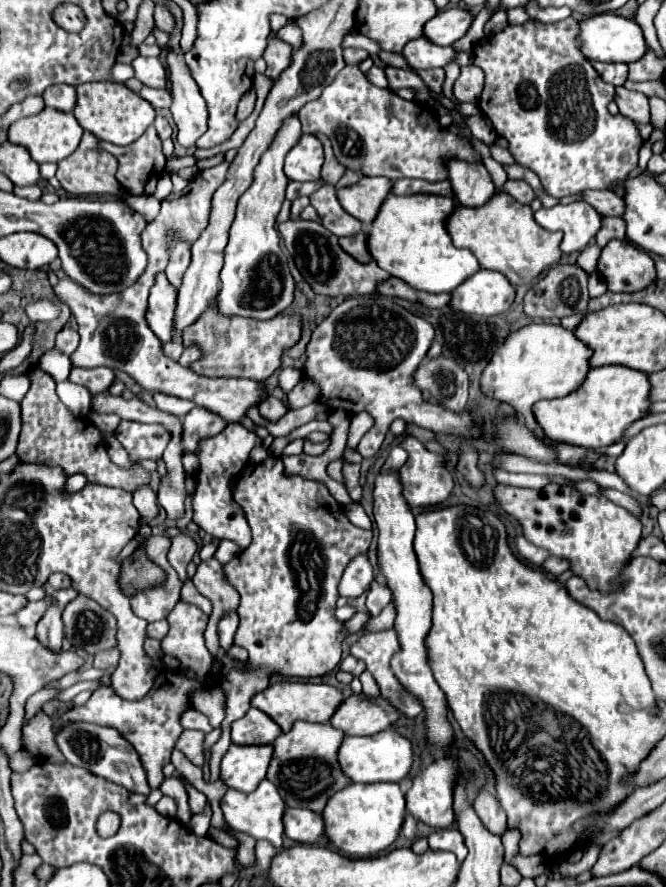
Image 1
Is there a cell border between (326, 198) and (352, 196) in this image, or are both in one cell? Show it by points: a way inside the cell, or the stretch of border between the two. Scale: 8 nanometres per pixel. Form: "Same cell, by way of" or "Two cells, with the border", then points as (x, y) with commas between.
Two cells, with the border (337, 190), (338, 202), (340, 202), (348, 214), (358, 219), (365, 229)

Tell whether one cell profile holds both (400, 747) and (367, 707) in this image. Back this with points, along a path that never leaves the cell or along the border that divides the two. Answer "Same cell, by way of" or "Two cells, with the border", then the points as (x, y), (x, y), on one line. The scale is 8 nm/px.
Two cells, with the border (345, 735), (371, 736), (377, 734), (378, 732), (382, 732), (382, 730), (394, 727)

